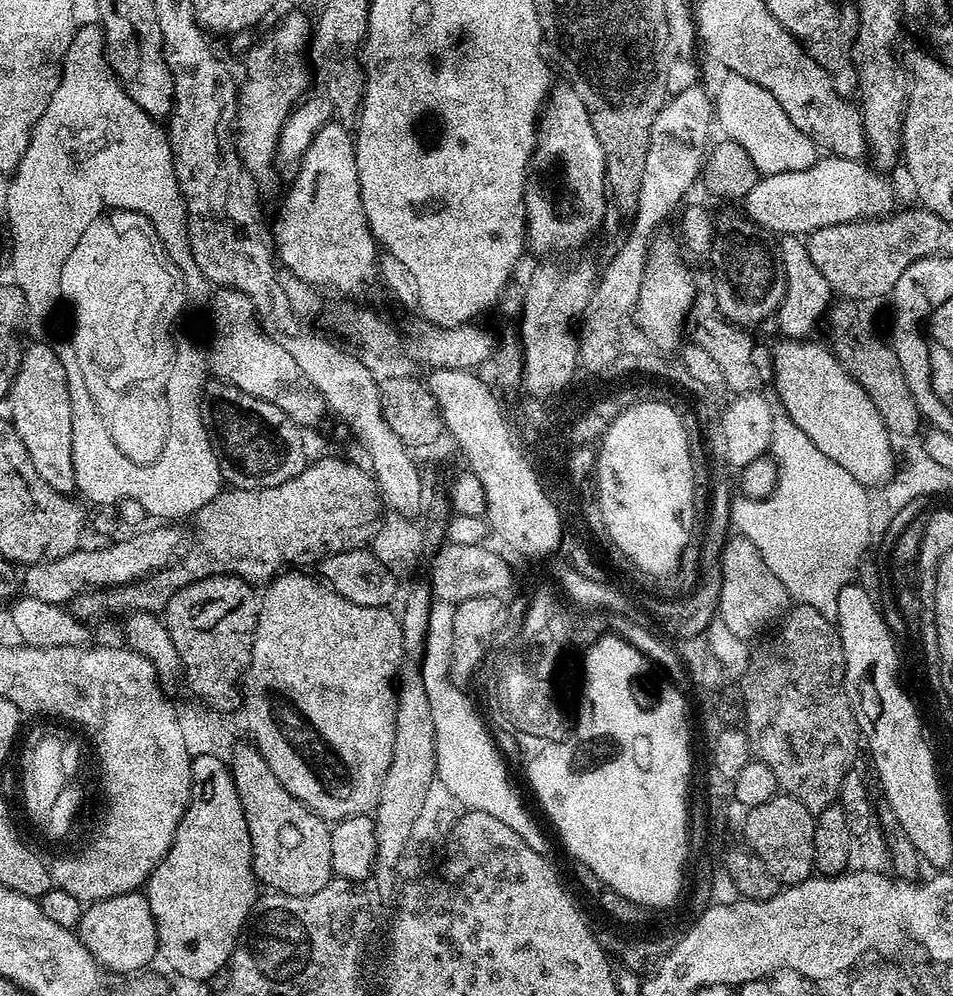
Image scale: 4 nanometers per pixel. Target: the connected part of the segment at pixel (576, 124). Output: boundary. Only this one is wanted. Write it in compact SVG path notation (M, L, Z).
M570 86L553 87L538 121L536 149L524 184L526 244L536 252L580 248L600 228L606 204L606 158L582 98Z

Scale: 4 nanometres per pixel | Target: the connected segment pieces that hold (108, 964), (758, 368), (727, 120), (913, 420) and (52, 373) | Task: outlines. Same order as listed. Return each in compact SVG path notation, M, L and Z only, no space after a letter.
M129 894L127 896L119 896L118 898L106 898L101 903L98 904L89 904L87 905L86 910L82 914L78 925L78 935L80 941L86 946L86 950L90 950L90 954L93 958L99 962L101 969L109 970L108 968L136 968L132 970L144 970L149 967L148 964L152 960L152 952L154 956L154 925L152 923L152 906L147 903L145 897L140 894Z
M701 291L693 302L690 313L690 336L697 344L701 344L706 350L710 350L710 355L714 362L722 369L722 378L725 385L732 392L739 393L759 393L764 387L763 384L773 379L772 358L769 349L763 348L760 344L755 344L748 337L749 333L745 329L732 324L720 315L716 309L716 298L711 291Z
M728 74L725 77L720 89L714 92L715 119L724 127L723 135L727 139L746 149L761 176L806 170L816 163L816 145L802 134L802 130L798 130L798 126L794 126L794 122L790 122L790 118L786 118L786 110L778 106L778 98L774 98L774 94L741 76Z
M840 298L829 307L826 313L826 328L832 353L840 359L840 364L870 394L870 402L878 410L884 425L893 437L912 436L921 431L922 413L910 386L906 374L898 362L891 343L884 340L872 329L872 324L860 313L861 305L855 300Z
M38 342L30 347L28 345L25 347L23 354L21 355L21 361L19 366L19 372L15 376L15 380L9 389L8 402L10 402L10 423L15 429L18 436L22 439L22 444L26 446L27 453L30 454L31 461L34 464L35 470L37 470L39 476L43 481L47 482L51 488L58 490L59 492L70 494L75 491L76 480L74 478L73 472L73 411L70 410L70 396L69 396L69 384L67 373L64 371L64 366L60 362L60 358L57 356L57 352L53 348L53 345L49 343Z

